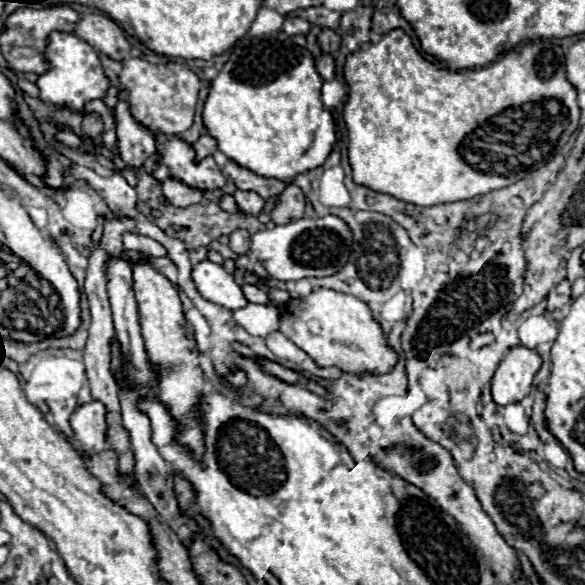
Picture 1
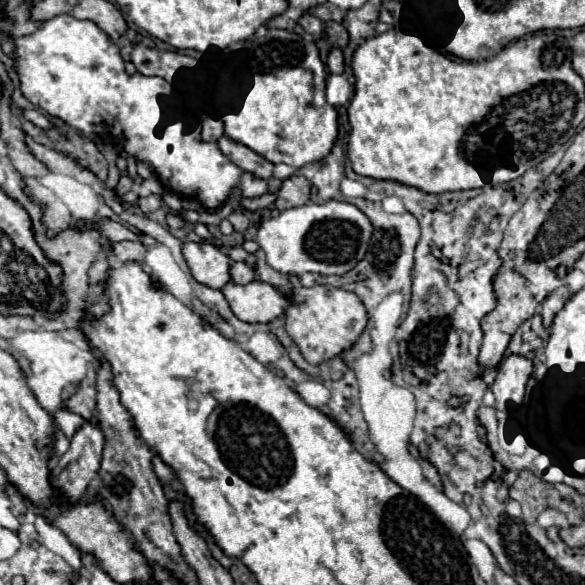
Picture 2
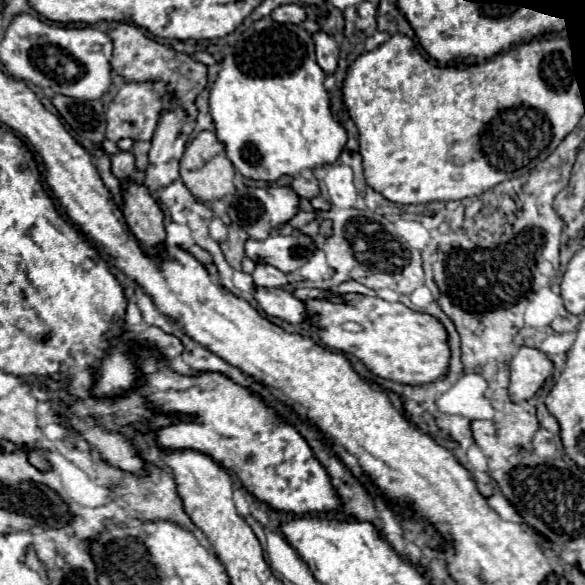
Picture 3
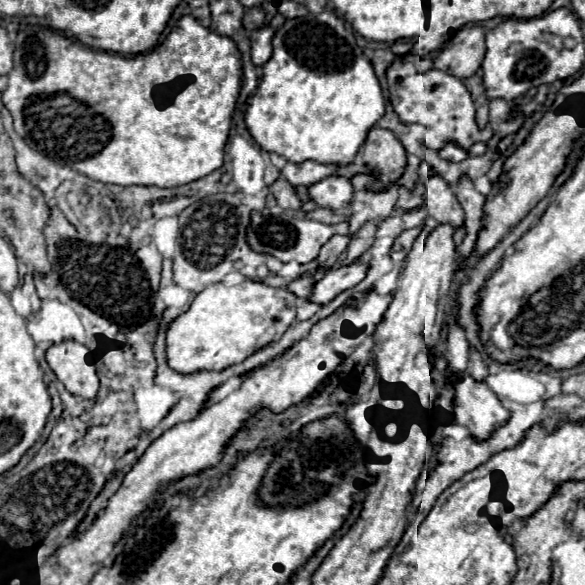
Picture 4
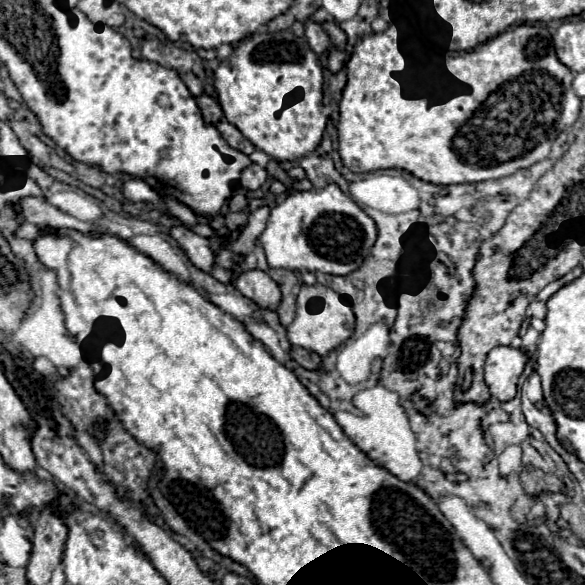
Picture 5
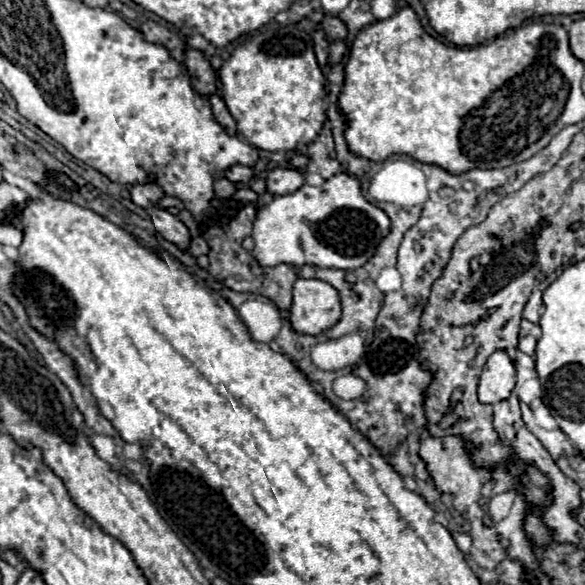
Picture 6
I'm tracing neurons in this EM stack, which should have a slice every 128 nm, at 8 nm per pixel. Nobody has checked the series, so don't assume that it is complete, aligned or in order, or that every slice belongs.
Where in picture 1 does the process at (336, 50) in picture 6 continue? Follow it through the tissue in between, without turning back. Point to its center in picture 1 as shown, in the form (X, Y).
(325, 66)

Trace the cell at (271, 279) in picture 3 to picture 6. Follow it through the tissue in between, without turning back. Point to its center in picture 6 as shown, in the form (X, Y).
(224, 190)

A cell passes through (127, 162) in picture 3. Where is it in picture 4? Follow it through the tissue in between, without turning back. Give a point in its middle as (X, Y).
(473, 203)

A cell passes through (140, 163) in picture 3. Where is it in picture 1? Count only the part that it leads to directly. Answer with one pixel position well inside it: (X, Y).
(135, 144)

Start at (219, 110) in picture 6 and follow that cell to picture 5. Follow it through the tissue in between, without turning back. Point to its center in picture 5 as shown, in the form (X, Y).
(235, 138)

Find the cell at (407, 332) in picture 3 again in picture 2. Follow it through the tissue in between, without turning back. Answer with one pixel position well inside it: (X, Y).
(323, 321)

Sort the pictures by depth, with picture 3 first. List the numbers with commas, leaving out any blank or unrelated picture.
3, 4, 1, 2, 5, 6

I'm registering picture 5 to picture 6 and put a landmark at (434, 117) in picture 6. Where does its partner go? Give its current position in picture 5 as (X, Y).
(430, 122)

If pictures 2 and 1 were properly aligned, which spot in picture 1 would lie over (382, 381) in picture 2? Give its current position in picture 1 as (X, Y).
(377, 388)

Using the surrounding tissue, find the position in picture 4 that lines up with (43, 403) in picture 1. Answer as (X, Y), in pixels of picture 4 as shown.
(536, 406)

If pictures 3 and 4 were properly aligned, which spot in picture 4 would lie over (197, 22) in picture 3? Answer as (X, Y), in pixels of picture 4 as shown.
(393, 23)

